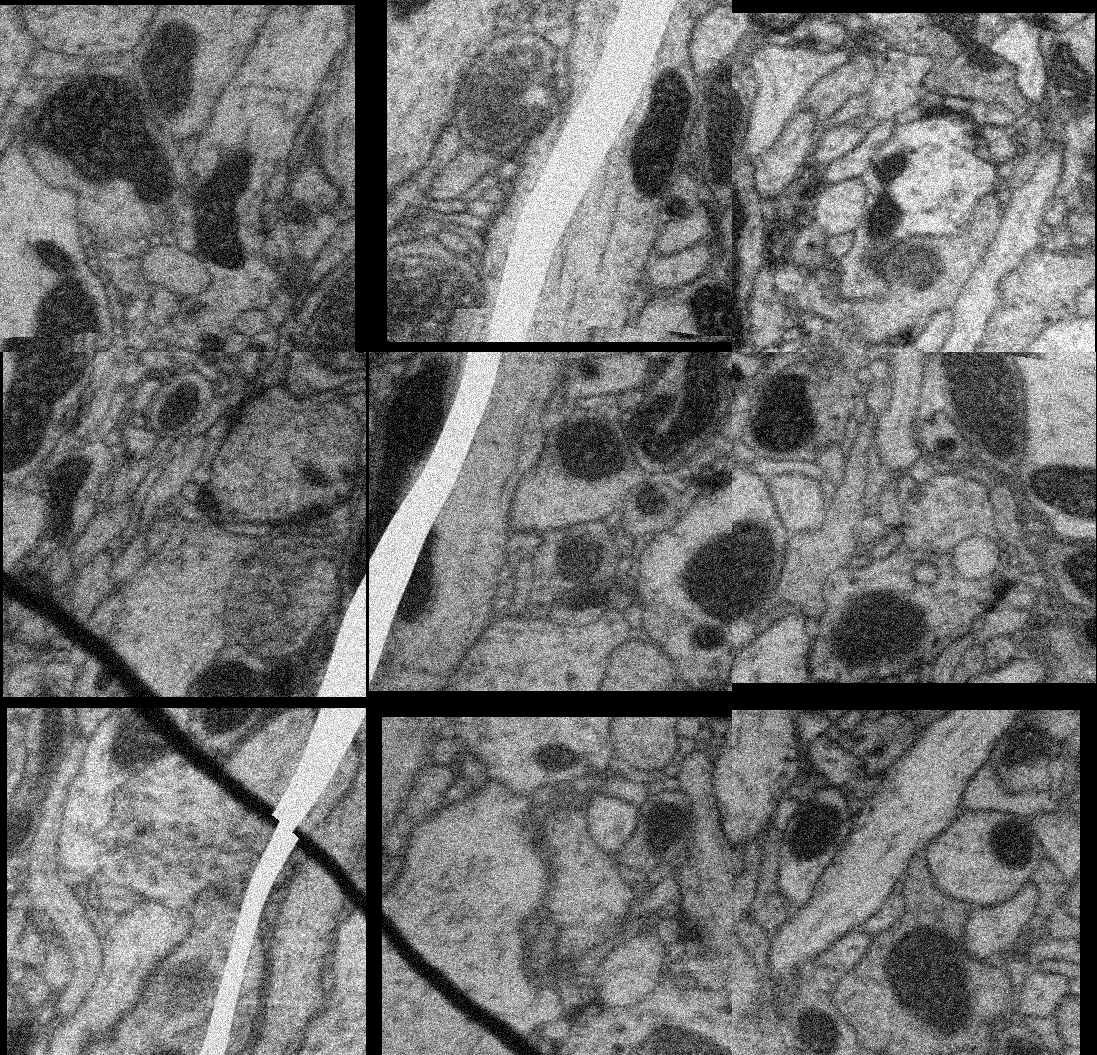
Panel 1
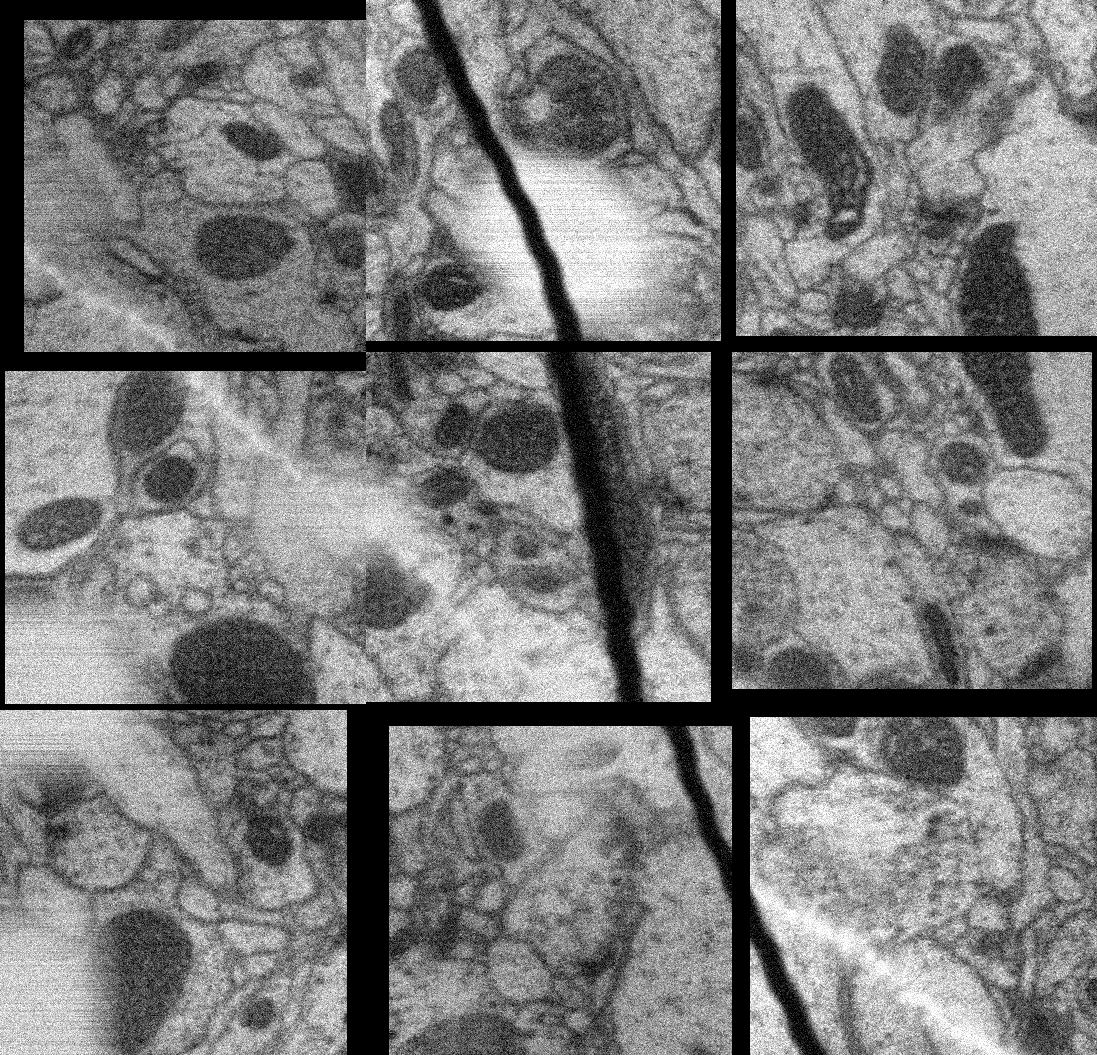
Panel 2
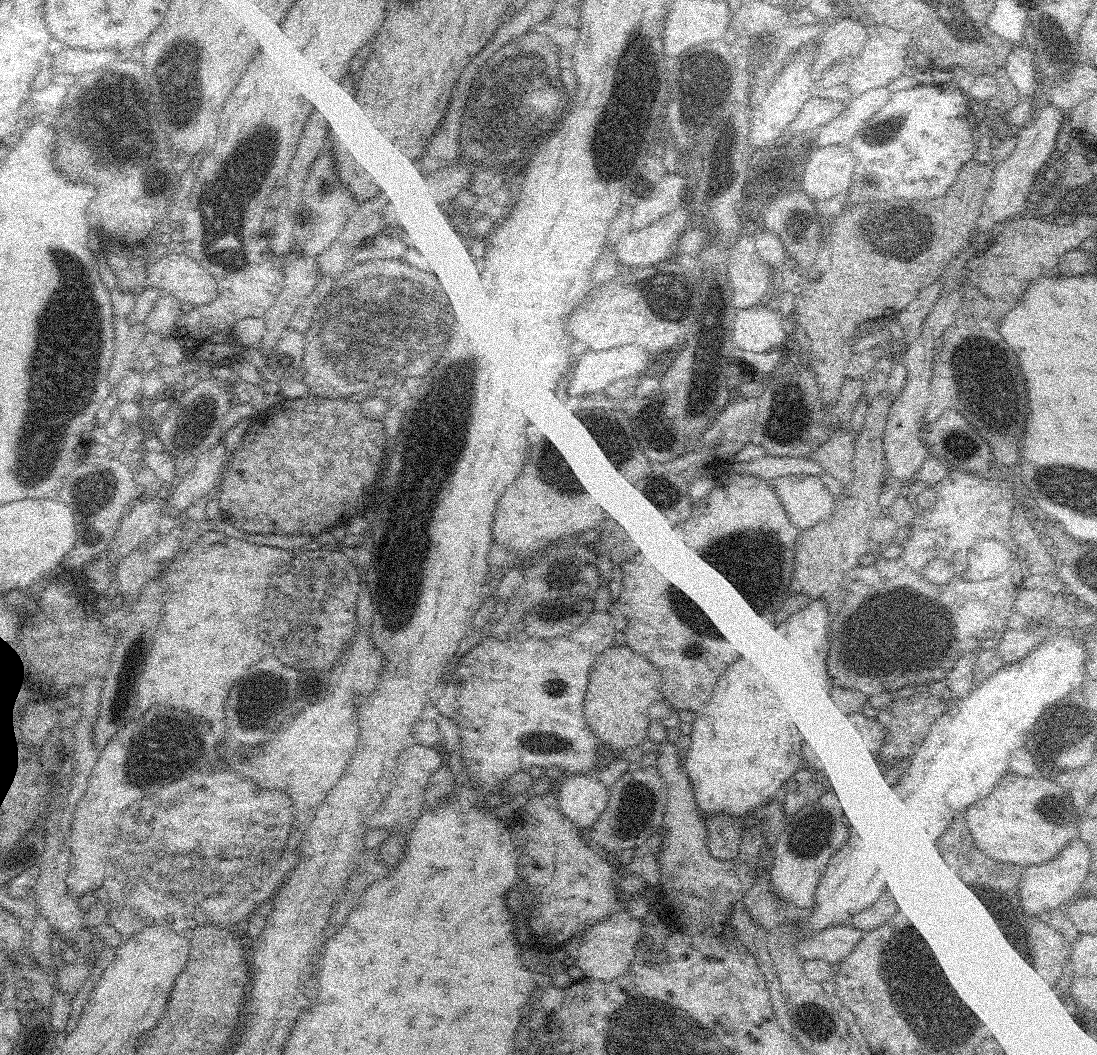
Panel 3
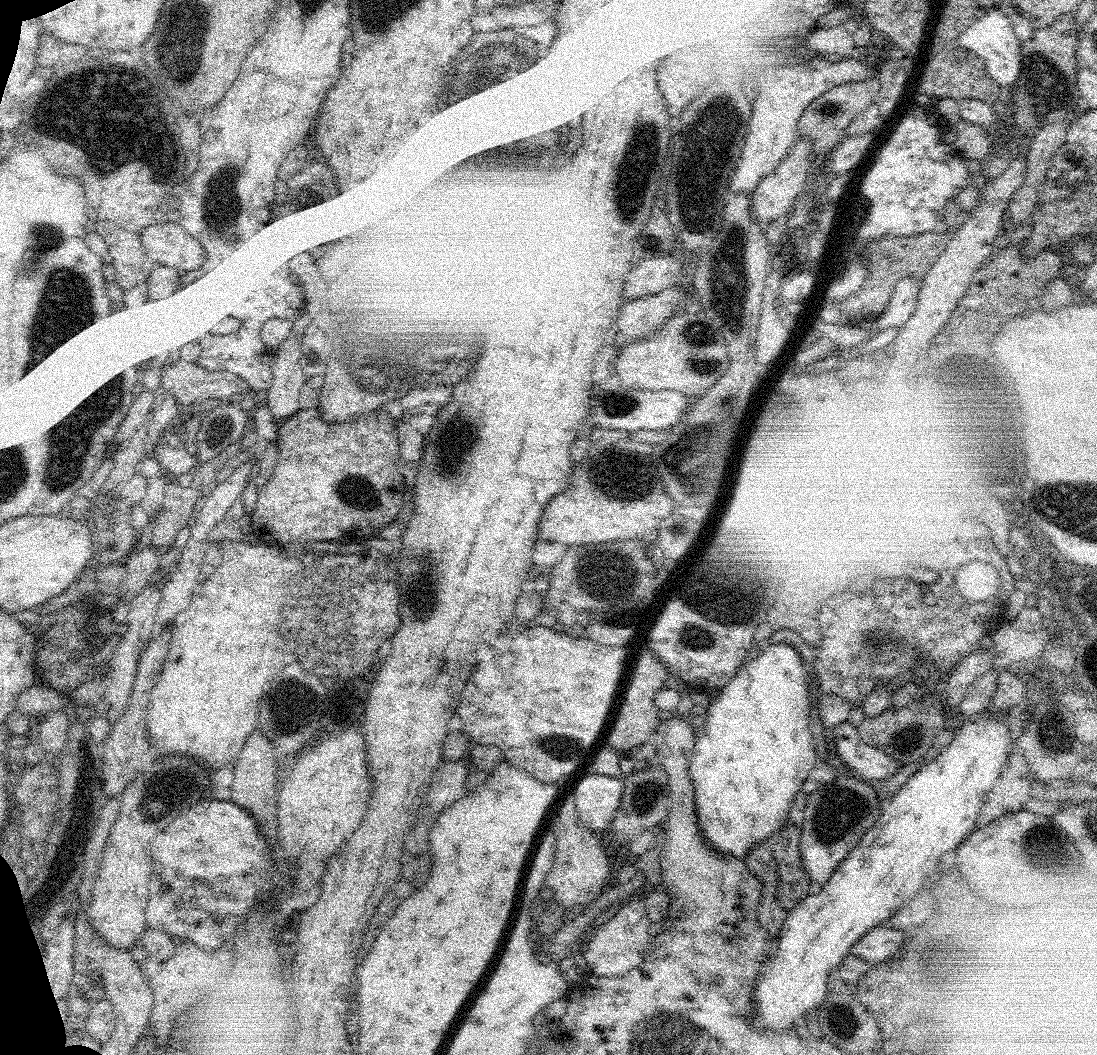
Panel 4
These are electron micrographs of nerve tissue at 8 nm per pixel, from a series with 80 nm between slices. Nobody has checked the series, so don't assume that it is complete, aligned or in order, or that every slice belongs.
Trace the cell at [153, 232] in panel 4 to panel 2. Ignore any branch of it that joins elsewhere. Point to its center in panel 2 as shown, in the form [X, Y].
[868, 263]

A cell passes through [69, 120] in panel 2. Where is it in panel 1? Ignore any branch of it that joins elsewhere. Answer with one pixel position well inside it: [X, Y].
[1018, 232]

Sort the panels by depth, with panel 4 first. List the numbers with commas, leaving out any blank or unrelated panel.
4, 1, 3, 2

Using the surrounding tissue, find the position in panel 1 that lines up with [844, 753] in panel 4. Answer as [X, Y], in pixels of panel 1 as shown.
[825, 760]

